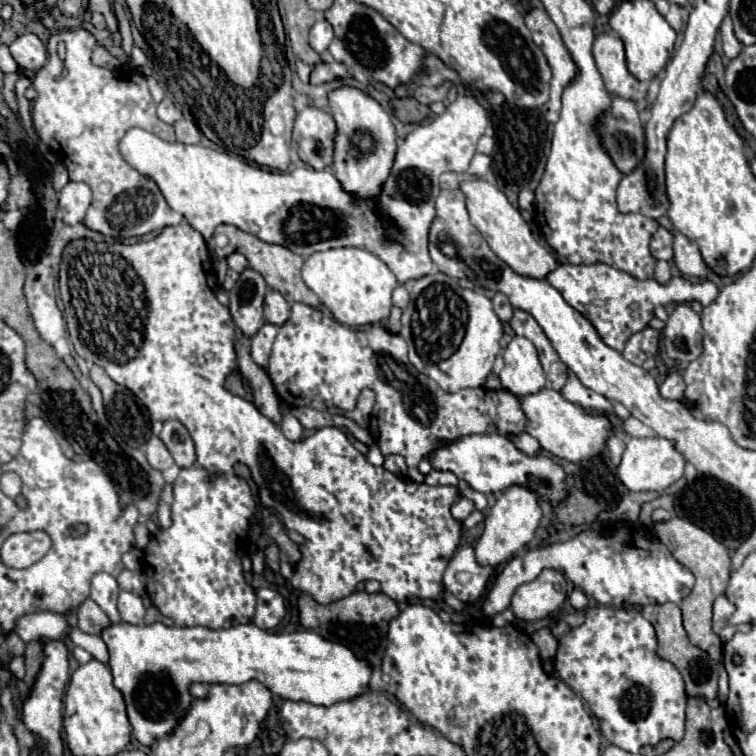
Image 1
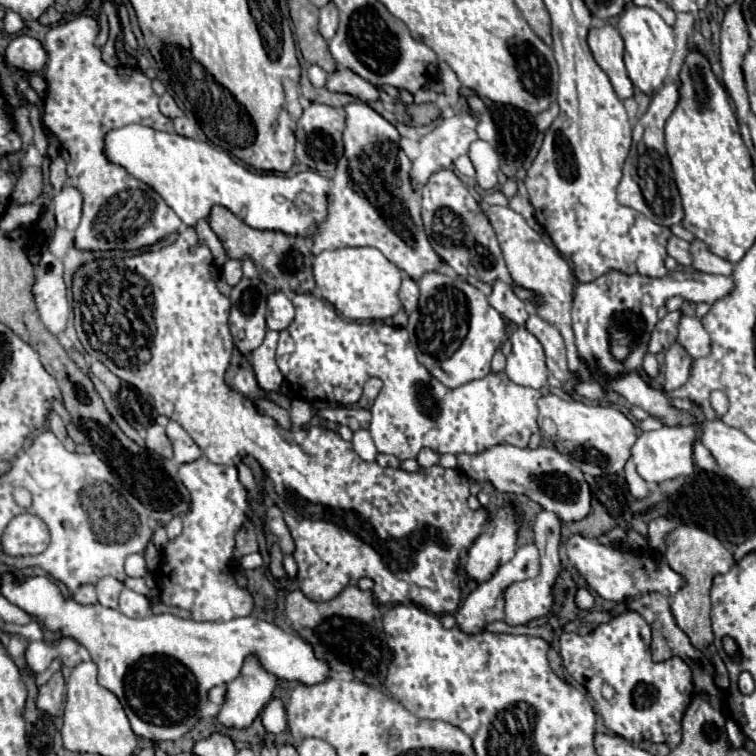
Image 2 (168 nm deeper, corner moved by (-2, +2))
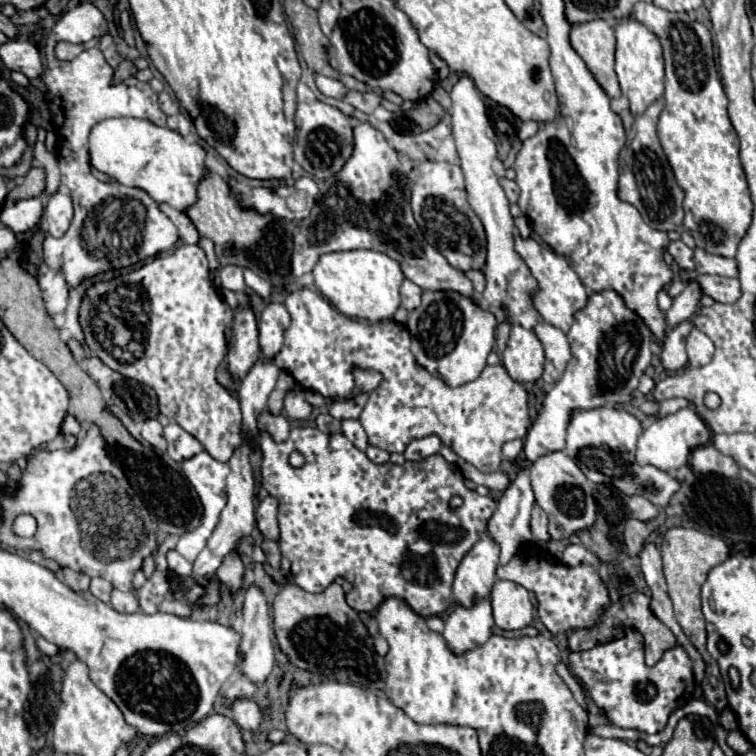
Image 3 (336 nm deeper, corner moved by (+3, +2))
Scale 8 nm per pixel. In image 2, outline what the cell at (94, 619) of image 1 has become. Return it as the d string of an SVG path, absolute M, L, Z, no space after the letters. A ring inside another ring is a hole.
M82 585L74 595L76 603L82 603L82 605L90 605L90 603L96 603L96 591L94 591L94 585Z

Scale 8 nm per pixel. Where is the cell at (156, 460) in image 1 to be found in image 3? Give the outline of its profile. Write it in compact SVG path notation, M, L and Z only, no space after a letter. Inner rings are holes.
M147 419L143 423L143 429L141 429L141 437L145 441L149 441L157 451L165 451L167 449L167 443L165 443L165 437L163 437L163 427L157 419Z

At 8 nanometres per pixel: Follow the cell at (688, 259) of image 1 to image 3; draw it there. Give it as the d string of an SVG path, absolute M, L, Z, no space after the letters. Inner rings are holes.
M695 249L695 265L697 273L703 275L721 275L721 277L737 277L737 261L721 255L711 255L703 249Z

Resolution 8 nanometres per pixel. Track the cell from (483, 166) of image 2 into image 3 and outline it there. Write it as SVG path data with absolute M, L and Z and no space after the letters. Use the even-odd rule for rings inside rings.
M461 77L453 89L451 89L451 125L453 125L453 137L461 159L461 169L465 175L465 187L467 187L467 201L477 213L477 217L483 221L485 233L487 233L487 261L485 261L485 279L487 287L483 291L483 301L495 307L495 301L499 299L503 309L507 309L509 321L519 323L525 329L533 329L539 323L539 313L533 307L533 297L539 291L537 281L533 279L529 267L515 251L513 241L513 217L509 213L509 201L505 197L505 191L501 189L497 175L493 173L493 161L497 157L495 143L485 135L485 129L489 125L487 111L481 99L479 89L473 85L469 77Z

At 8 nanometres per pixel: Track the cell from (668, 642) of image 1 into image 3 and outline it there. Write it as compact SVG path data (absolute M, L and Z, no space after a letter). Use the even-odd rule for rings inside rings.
M633 591L633 593L629 593L629 595L623 595L617 603L611 603L611 605L605 609L601 621L599 621L595 627L571 631L571 633L569 633L569 649L571 649L571 651L587 651L587 649L593 649L597 643L609 643L609 639L619 639L619 637L625 633L625 629L631 629L631 627L637 629L637 631L643 635L643 639L645 639L645 663L647 663L649 667L655 665L655 663L663 657L665 649L671 649L671 647L675 647L675 643L677 643L675 637L673 637L673 633L669 631L669 627L665 627L665 625L651 613L651 609L649 609L649 597L647 597L643 591Z

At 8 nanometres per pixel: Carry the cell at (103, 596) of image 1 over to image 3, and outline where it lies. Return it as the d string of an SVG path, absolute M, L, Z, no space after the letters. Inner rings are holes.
M93 577L93 579L91 579L91 587L89 587L89 591L91 591L97 599L109 603L109 595L111 595L111 591L113 591L113 585L111 585L109 581L101 579L101 577Z

